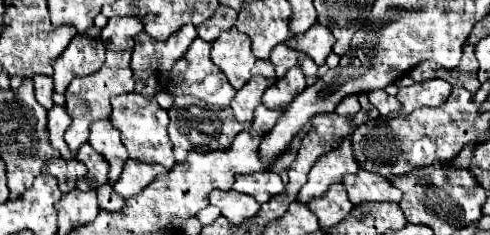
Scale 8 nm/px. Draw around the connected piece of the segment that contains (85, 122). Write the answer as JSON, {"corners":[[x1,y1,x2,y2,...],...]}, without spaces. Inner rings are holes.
{"corners":[[132,16,110,18,106,28,102,30,102,40,104,40,104,46,106,46,106,64,94,76,84,76,84,78,70,82,70,88,66,92,66,112,72,118,72,124,66,130,64,140,72,150,76,150,76,148,80,148,82,144,88,142,92,122,104,120,104,118,110,116,110,98,112,96,128,94,128,92,134,90,130,56,132,56,134,38,136,38,138,32,142,32,142,22,138,18,132,18]]}

